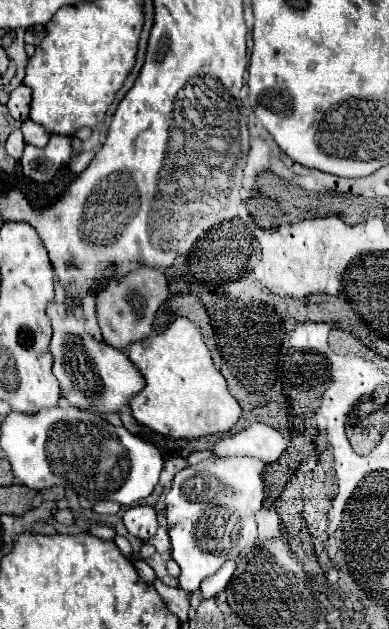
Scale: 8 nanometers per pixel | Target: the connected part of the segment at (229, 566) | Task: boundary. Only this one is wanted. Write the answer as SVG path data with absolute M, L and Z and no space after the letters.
M227 560L217 574L213 574L213 576L209 576L203 580L200 586L202 597L204 599L210 599L213 596L217 596L221 590L225 590L225 586L231 580L233 572L235 572L235 562L233 560Z

